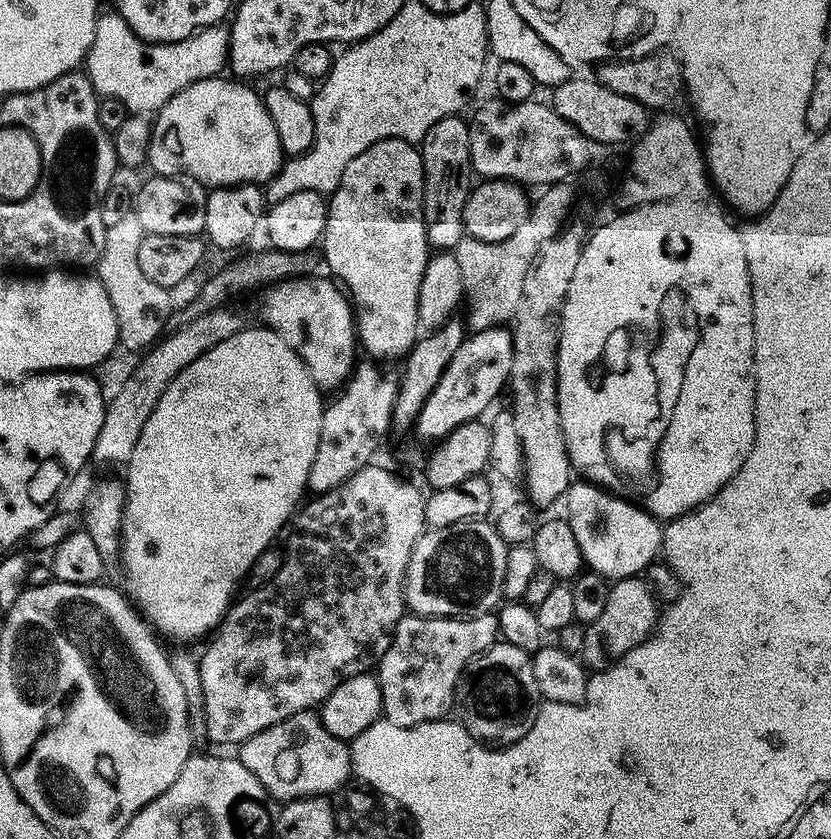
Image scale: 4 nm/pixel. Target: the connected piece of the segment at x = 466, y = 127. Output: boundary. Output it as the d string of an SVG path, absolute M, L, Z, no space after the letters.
M448 116L430 130L426 138L421 141L420 149L424 164L424 225L428 231L428 242L437 253L448 254L466 239L464 215L466 202L471 196L470 176L473 177L474 174L472 132L469 121L460 116Z

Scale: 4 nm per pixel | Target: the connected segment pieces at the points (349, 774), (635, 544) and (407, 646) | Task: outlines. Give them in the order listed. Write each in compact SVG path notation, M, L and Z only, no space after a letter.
M315 711L303 712L270 730L262 730L262 734L254 734L254 738L239 745L238 759L246 770L250 770L250 774L254 774L254 778L258 778L261 789L279 802L305 800L311 796L331 797L340 792L354 776L351 747L345 741L334 738Z
M576 482L568 489L566 505L568 525L582 546L585 565L608 580L619 582L631 576L643 577L644 571L664 551L664 528L661 521L644 511L639 504L625 500L591 482Z
M496 614L467 618L405 615L390 650L386 650L378 665L378 679L384 703L383 719L403 728L447 721L451 717L448 715L457 707L460 682L464 679L465 672L483 652L489 652L500 639L500 617Z

